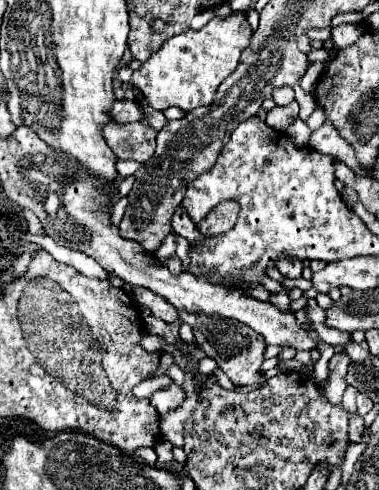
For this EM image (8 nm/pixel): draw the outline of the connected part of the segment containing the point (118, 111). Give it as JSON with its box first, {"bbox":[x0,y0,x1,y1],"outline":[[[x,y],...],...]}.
{"bbox":[111,101,143,123],"outline":[[[117,101],[111,109],[111,115],[115,117],[115,121],[119,123],[131,123],[131,121],[141,121],[143,115],[143,105],[137,101]]]}

